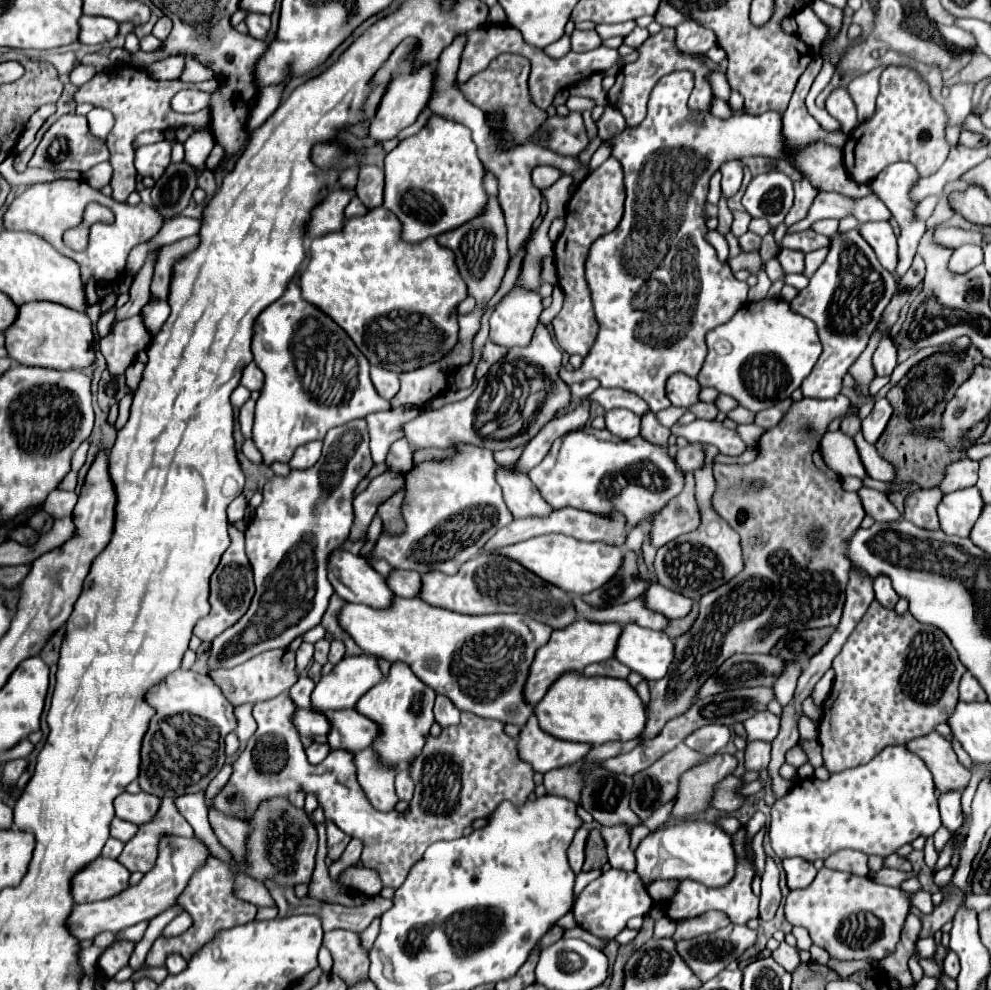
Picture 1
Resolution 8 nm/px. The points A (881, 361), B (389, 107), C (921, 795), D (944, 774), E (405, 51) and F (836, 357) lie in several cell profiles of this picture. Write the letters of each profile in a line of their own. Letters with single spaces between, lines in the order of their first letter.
A
B E
C
D
F

